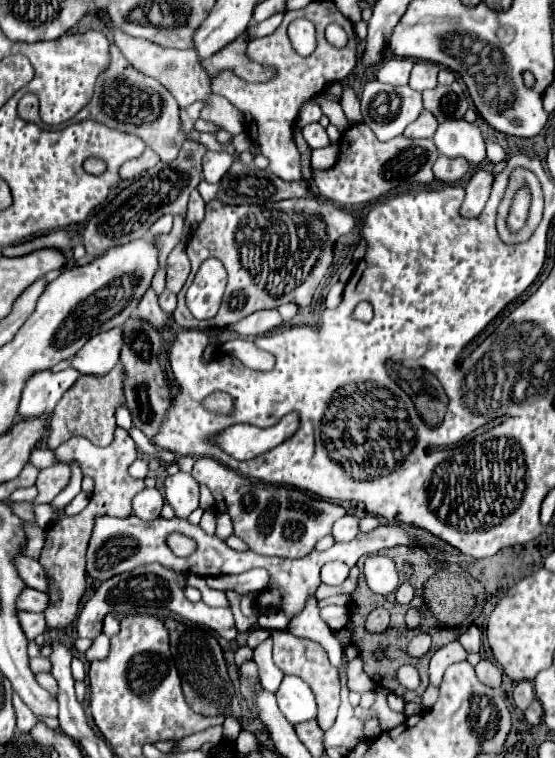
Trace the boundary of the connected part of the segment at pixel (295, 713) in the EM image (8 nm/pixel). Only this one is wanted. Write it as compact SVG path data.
M285 674L275 696L277 696L281 712L291 724L299 724L299 722L317 718L315 696L301 678Z

